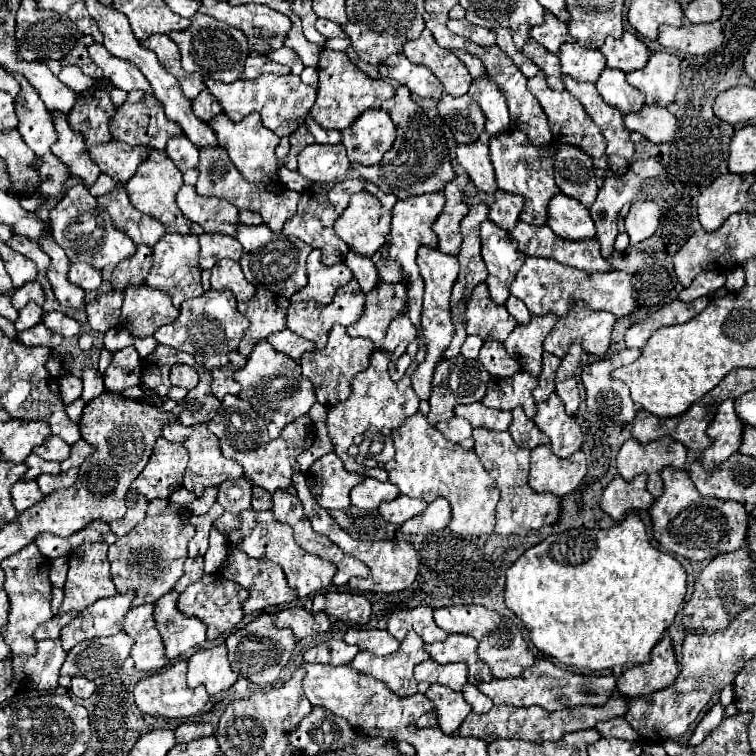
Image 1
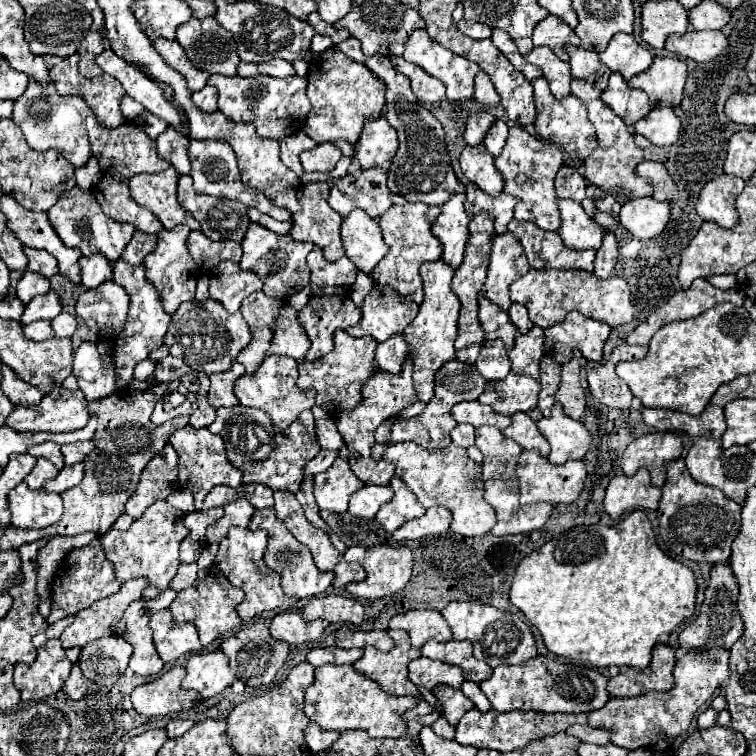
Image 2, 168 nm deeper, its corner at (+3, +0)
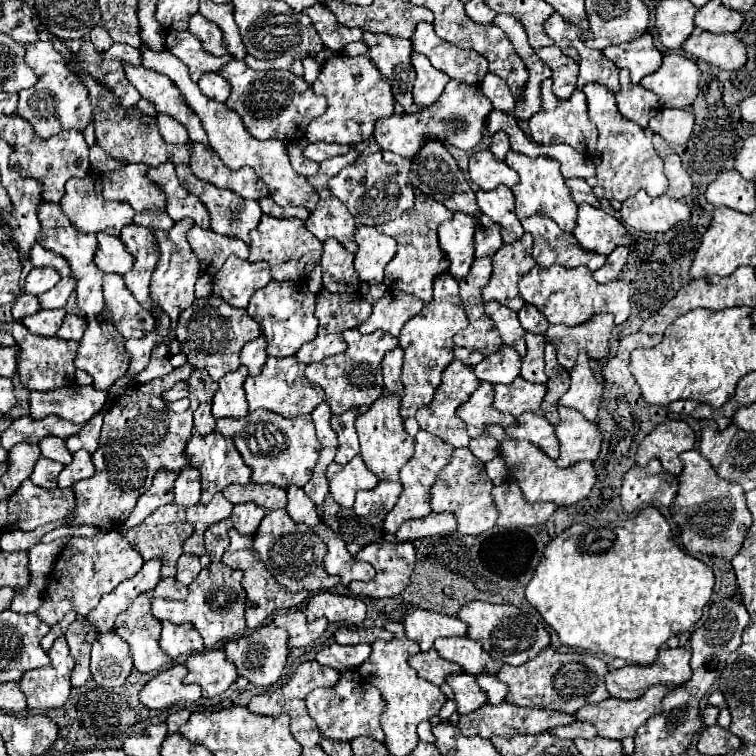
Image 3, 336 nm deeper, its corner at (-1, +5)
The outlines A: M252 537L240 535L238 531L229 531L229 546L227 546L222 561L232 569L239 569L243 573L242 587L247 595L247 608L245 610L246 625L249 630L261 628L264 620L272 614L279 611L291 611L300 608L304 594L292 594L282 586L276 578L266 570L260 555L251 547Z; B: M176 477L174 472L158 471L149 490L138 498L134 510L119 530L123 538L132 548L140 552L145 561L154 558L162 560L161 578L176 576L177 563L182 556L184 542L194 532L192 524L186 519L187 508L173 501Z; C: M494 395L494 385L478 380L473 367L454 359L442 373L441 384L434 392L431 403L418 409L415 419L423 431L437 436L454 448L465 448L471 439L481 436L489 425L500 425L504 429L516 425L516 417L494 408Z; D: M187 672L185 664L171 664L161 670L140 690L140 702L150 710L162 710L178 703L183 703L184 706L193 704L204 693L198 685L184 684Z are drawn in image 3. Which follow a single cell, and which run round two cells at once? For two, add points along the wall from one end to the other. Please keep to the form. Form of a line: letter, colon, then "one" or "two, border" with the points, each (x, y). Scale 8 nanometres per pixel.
A: one
B: two, border (173, 501), (165, 503), (152, 511), (139, 524), (122, 529)
C: two, border (481, 381), (479, 386), (455, 410), (455, 413), (465, 423), (467, 434), (471, 438)
D: one

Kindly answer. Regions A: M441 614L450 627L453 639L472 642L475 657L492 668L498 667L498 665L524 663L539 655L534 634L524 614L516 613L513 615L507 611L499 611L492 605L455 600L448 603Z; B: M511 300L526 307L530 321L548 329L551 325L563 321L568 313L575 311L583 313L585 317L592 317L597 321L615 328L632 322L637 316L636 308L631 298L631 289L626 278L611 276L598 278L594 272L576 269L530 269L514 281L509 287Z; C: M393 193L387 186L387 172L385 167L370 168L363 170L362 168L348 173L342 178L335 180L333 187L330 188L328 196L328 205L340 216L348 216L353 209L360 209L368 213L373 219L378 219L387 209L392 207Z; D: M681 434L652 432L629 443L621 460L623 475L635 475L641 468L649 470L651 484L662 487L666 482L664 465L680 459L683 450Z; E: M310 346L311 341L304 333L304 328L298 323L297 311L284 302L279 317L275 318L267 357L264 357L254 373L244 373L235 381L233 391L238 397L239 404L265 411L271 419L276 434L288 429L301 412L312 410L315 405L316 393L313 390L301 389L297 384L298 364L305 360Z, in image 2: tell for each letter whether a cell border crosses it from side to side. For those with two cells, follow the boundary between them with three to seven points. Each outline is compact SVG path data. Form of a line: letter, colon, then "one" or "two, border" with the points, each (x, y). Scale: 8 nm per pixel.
A: one
B: one
C: one
D: one
E: two, border (266, 355), (286, 355), (298, 362)

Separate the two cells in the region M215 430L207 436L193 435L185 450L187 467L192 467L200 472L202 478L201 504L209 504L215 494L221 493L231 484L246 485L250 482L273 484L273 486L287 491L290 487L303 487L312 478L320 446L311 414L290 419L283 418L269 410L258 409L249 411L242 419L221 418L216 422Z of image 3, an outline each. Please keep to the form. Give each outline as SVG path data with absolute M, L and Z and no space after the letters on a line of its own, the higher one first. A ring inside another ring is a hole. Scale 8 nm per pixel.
M258 409L249 411L242 419L221 418L215 430L234 440L237 451L251 469L252 483L273 484L287 491L290 487L303 487L312 478L320 446L311 414L290 419Z
M219 431L211 432L207 436L193 435L190 437L185 455L188 462L187 467L192 467L200 472L202 478L201 504L209 504L215 494L221 493L231 484L246 485L251 482L251 469L237 451L234 440Z

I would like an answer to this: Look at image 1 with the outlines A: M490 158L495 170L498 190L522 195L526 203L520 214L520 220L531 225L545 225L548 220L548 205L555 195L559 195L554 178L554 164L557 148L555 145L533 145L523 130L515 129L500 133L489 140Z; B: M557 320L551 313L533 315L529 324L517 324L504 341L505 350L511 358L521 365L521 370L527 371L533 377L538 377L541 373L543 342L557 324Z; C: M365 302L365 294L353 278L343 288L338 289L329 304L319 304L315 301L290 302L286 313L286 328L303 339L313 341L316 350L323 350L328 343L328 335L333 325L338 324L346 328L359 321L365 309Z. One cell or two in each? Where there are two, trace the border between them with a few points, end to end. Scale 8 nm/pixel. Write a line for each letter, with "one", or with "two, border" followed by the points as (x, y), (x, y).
A: one
B: one
C: one

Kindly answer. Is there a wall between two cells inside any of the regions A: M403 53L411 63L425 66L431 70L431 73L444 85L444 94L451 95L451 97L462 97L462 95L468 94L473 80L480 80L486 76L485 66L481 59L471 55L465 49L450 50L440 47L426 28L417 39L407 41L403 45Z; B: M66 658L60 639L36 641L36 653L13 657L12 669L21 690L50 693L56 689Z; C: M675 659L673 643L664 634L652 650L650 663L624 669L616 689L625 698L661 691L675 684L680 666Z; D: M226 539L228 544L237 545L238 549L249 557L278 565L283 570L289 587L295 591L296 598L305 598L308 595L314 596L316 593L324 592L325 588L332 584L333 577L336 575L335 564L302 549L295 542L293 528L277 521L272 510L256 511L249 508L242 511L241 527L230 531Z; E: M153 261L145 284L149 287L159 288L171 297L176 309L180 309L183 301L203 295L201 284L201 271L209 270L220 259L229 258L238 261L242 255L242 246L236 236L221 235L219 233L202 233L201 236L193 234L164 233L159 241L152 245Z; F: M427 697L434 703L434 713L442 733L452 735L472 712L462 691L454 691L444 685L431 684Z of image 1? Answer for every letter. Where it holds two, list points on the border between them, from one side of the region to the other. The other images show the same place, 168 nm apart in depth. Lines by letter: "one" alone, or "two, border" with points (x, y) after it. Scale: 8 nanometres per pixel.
A: two, border (452, 50), (464, 62), (473, 79)
B: one
C: one
D: one
E: two, border (198, 236), (198, 264), (201, 270)
F: one

